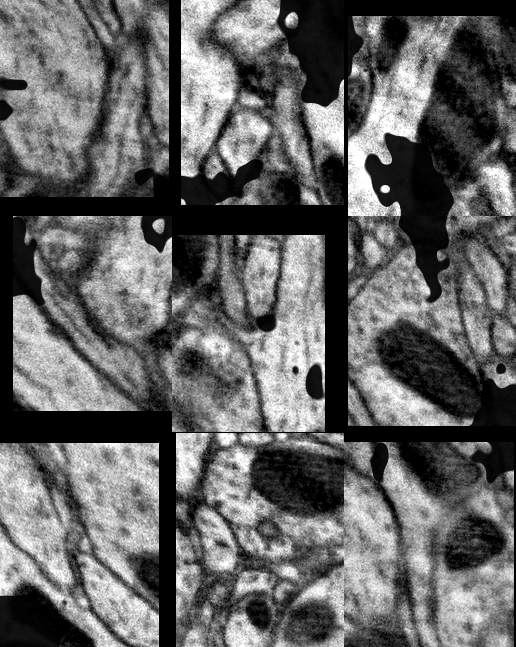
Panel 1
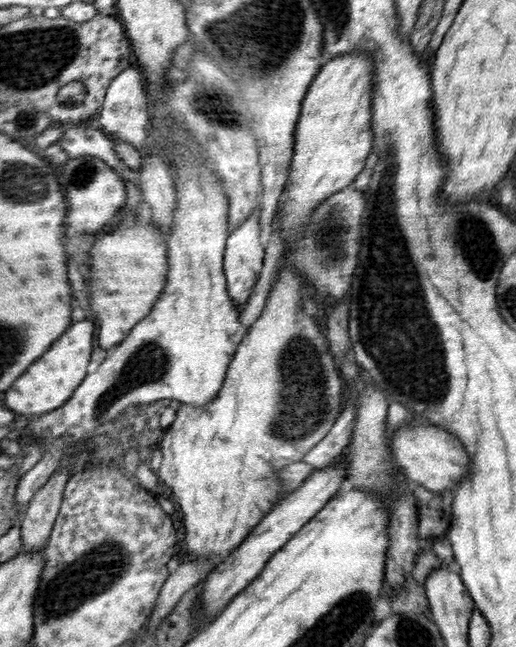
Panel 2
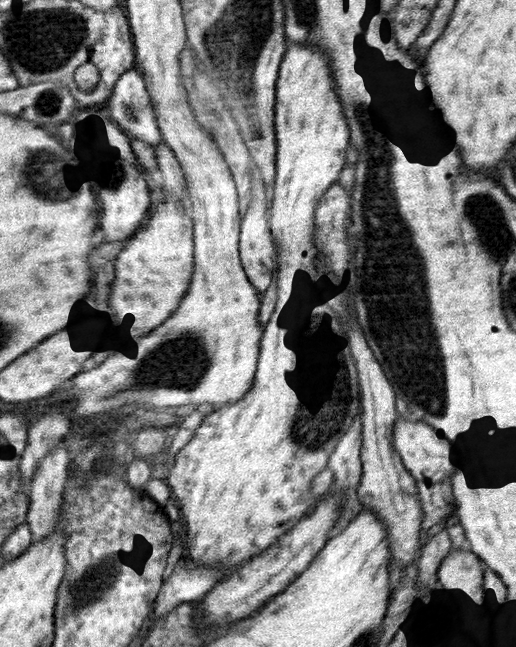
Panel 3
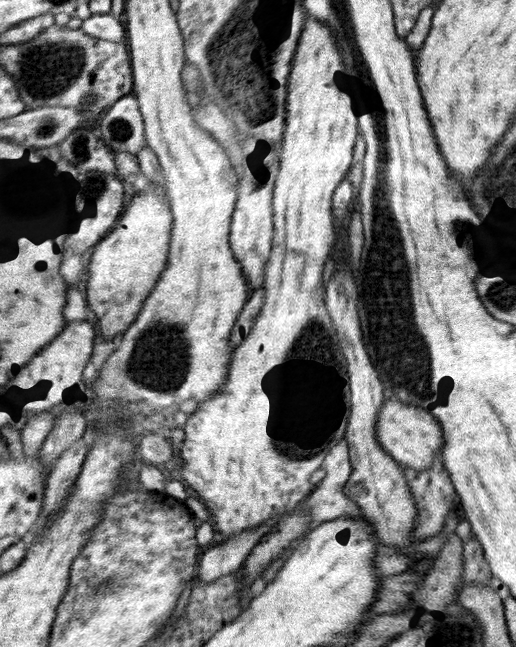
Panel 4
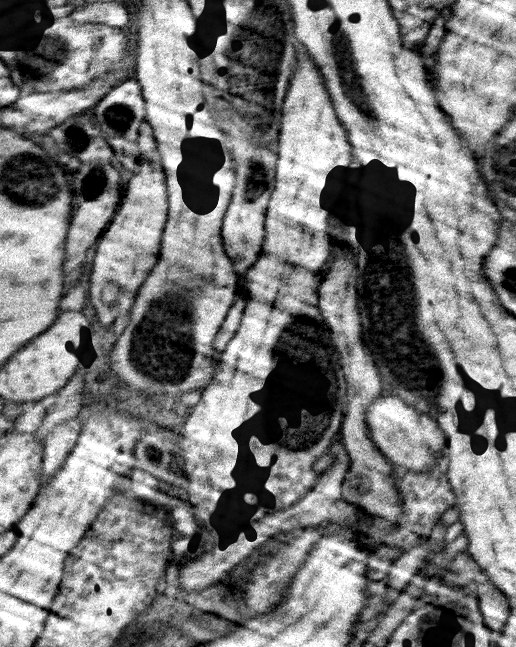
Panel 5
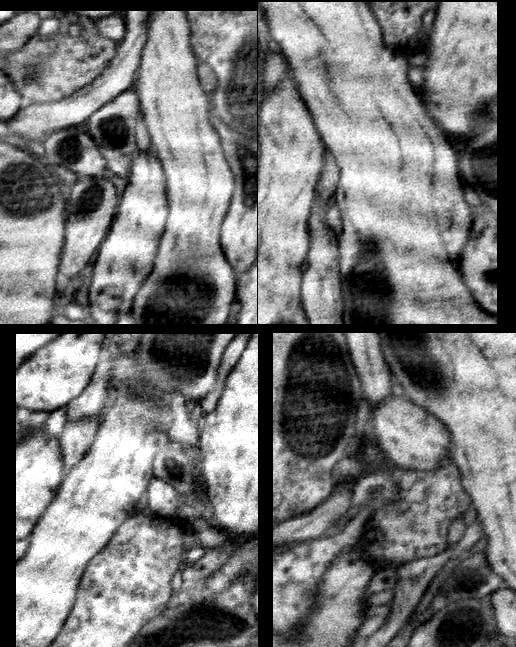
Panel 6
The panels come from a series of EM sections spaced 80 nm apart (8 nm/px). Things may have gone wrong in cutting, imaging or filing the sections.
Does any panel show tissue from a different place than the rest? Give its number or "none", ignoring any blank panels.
none

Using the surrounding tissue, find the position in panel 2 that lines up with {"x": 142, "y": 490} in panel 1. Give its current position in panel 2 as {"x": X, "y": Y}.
{"x": 1, "y": 259}

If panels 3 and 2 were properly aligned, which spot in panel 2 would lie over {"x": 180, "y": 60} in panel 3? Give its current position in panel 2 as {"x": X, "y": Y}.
{"x": 181, "y": 56}

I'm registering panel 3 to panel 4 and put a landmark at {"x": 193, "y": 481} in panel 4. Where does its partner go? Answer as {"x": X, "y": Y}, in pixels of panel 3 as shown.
{"x": 183, "y": 486}

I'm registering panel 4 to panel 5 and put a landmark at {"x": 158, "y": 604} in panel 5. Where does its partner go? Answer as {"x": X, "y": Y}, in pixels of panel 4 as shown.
{"x": 189, "y": 588}

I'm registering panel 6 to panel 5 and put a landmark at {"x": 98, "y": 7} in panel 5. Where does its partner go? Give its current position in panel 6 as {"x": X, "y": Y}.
{"x": 97, "y": 17}

